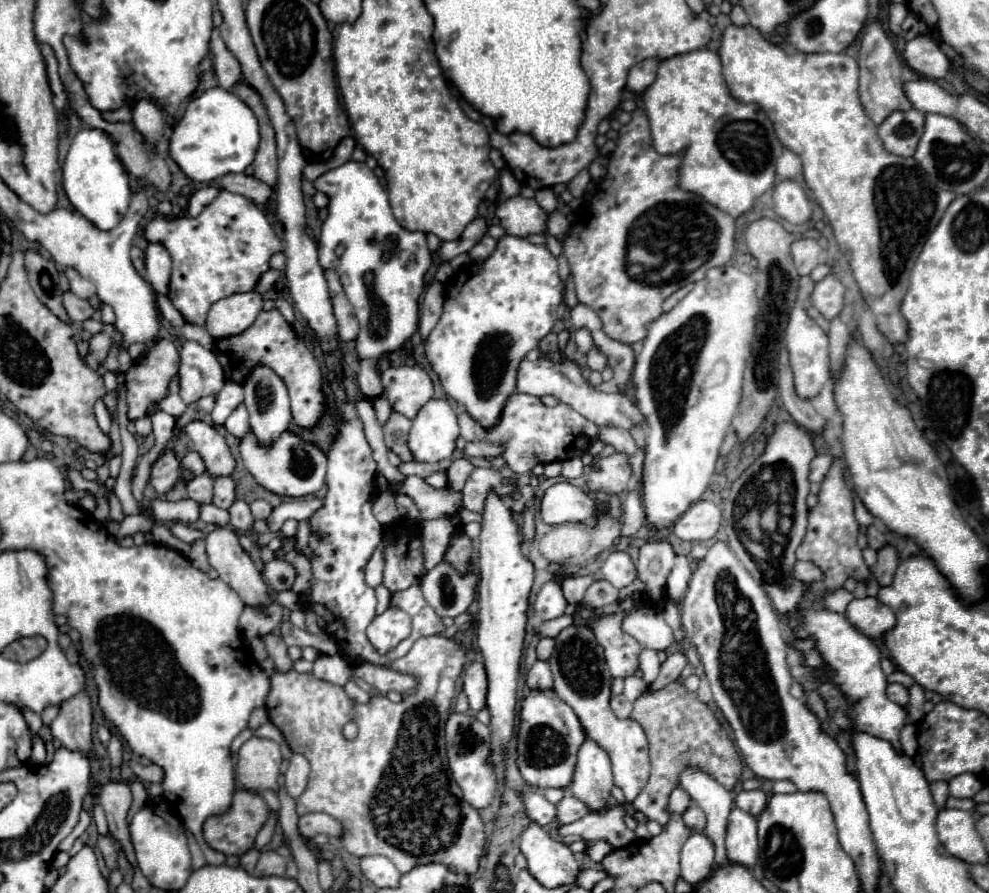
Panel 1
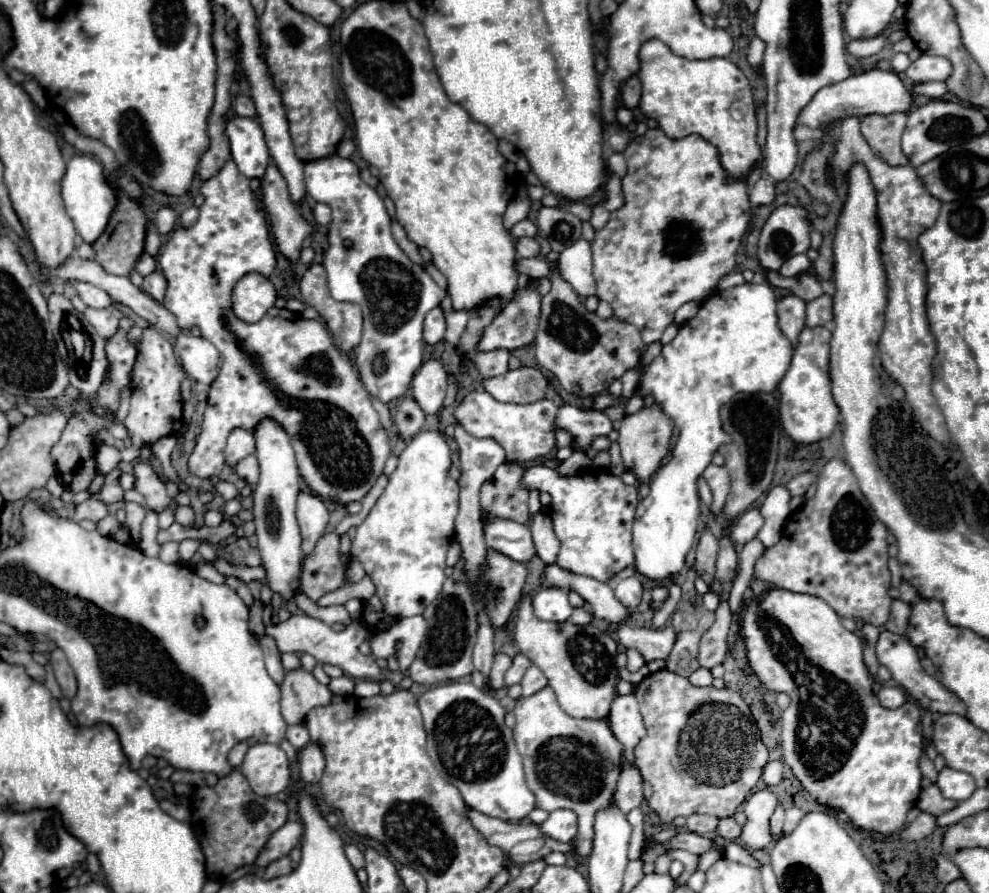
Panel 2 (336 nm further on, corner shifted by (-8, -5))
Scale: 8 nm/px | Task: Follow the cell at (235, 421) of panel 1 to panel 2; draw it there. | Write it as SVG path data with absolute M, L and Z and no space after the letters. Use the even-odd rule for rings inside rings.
M235 428L229 434L227 446L225 446L227 464L233 468L235 462L239 462L241 458L245 458L249 454L255 454L255 438L253 438L253 434L249 430L245 430L245 428Z

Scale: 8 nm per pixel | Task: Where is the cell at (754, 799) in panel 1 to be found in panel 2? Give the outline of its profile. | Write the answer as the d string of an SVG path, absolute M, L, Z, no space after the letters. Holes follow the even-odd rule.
M777 806L777 810L771 816L771 834L773 836L779 836L783 832L783 814L785 814L785 810L781 806Z

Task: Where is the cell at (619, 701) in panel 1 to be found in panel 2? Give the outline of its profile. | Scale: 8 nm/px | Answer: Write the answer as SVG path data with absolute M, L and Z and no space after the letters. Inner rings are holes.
M633 694L617 696L613 700L609 722L615 738L625 746L627 752L631 752L645 734L645 726L639 714L639 704Z

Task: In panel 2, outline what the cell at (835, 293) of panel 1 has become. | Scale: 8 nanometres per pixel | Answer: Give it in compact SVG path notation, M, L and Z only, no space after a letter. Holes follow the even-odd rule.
M823 294L807 304L807 326L825 326L833 320L833 300Z

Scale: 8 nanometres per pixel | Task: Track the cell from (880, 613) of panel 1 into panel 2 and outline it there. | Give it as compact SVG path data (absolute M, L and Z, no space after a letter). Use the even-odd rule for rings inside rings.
M889 630L881 632L879 634L879 640L875 644L875 652L877 652L879 664L885 664L889 668L889 672L893 674L893 680L899 682L921 704L921 708L931 710L931 712L941 712L941 714L947 714L947 712L965 714L963 702L959 702L959 698L955 698L955 694L951 694L947 688L943 688L937 678L925 674L925 670L923 670L923 666L919 662L919 656L917 656L915 646L905 636L893 634Z

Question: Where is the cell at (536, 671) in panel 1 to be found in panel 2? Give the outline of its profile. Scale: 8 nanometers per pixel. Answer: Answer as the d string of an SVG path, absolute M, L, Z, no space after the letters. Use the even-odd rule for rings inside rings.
M531 666L525 672L525 676L521 680L521 686L523 686L523 696L531 696L531 694L535 694L535 692L539 692L547 686L547 678L543 676L543 672L537 666Z

